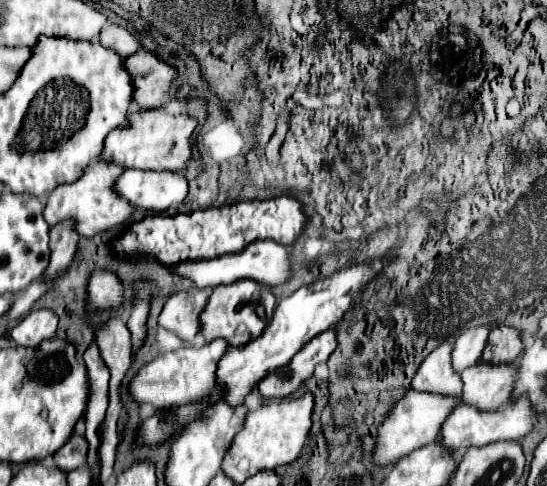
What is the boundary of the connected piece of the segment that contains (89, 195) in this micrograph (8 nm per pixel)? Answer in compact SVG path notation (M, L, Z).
M94 162L86 168L84 176L80 176L80 180L76 180L74 184L64 184L60 188L56 188L44 208L44 218L46 222L52 226L58 220L70 216L76 220L76 230L80 236L92 238L96 234L102 234L106 230L114 230L114 228L122 228L130 218L132 218L132 204L128 204L128 200L120 198L120 194L116 194L114 184L116 180L122 176L126 168L116 164L116 162Z

